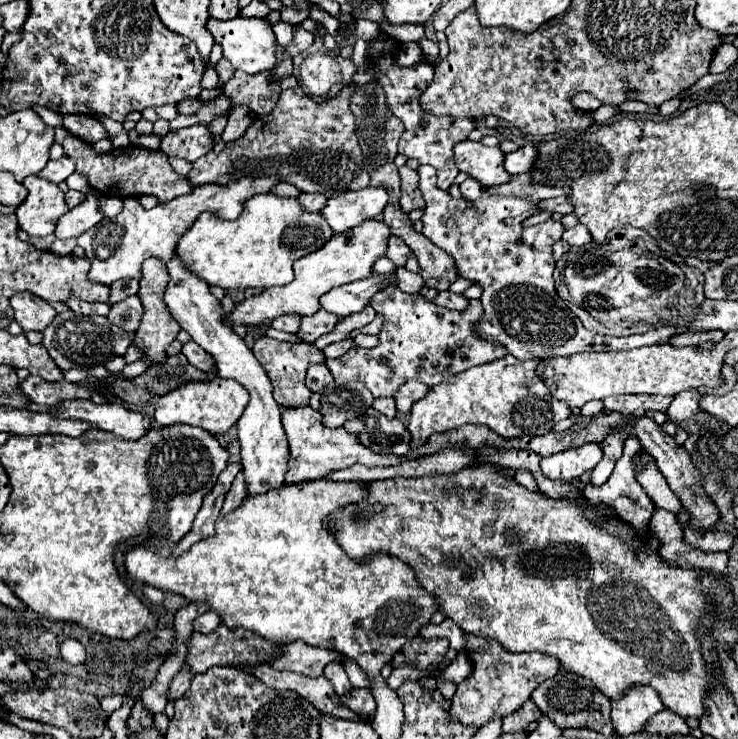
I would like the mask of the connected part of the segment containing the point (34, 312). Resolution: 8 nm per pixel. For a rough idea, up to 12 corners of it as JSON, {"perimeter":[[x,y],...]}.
{"perimeter":[[16,293],[12,307],[24,333],[44,331],[56,315],[48,301]]}

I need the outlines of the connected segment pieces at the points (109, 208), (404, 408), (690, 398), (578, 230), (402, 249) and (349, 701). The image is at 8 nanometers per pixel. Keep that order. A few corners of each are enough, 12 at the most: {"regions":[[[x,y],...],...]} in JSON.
{"regions":[[[102,197],[106,218],[113,219],[122,209],[122,197]],[[406,381],[394,393],[396,409],[408,413],[428,393],[422,381]],[[682,391],[666,411],[669,420],[680,423],[694,417],[702,395]],[[582,223],[566,229],[562,239],[570,245],[590,243],[592,235]],[[388,237],[386,257],[396,265],[404,267],[410,249],[396,237]],[[352,689],[342,703],[362,721],[372,721],[376,701],[370,689]]]}

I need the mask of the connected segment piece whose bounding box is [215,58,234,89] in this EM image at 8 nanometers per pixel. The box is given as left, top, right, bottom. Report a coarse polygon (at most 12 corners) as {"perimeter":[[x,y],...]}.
{"perimeter":[[222,58],[216,65],[221,88],[234,75],[231,63]]}

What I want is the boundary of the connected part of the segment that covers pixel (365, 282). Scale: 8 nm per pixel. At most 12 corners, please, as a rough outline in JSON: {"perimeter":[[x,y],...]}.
{"perimeter":[[396,273],[328,291],[320,305],[342,319],[362,311],[382,287],[396,285]]}

